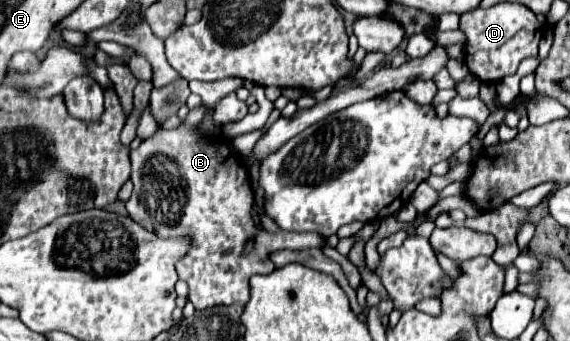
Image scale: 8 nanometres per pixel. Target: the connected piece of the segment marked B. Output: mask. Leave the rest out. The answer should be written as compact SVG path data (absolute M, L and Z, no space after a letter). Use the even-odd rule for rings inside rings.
M200 104L198 108L190 110L188 116L180 122L174 130L160 128L150 138L142 140L142 144L130 152L132 174L130 180L134 184L132 196L126 202L126 210L142 228L156 232L160 238L178 238L190 236L188 252L176 262L178 278L188 284L188 302L194 304L196 310L206 310L212 306L230 306L236 302L246 304L250 300L250 276L254 274L270 274L274 264L270 254L276 250L308 250L308 248L322 248L326 242L322 236L314 232L268 232L258 228L252 220L252 202L254 192L250 186L250 174L246 176L244 156L232 148L230 140L222 136L208 136L204 130L196 128L202 124L208 114L208 108ZM248 240L254 242L250 254L244 252Z

